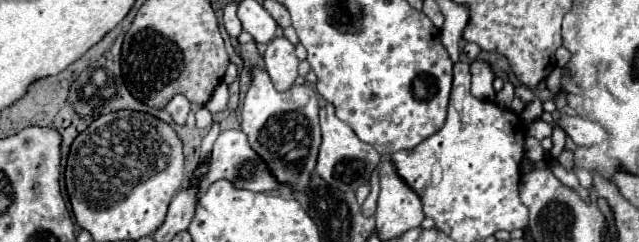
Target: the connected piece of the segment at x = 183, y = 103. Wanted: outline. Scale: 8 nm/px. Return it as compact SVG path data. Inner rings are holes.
M179 93L179 95L175 95L175 97L167 103L165 111L175 119L175 123L183 125L185 119L187 119L187 113L189 113L189 105L191 105L189 99L187 99L183 93Z

